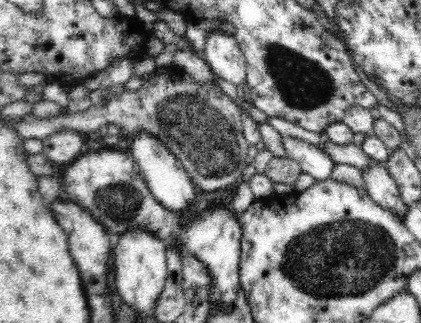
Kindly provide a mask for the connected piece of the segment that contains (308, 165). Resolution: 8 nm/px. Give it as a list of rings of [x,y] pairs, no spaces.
[[[281,137],[284,152],[286,152],[285,158],[298,163],[302,173],[309,174],[316,181],[330,177],[330,172],[334,168],[334,161],[322,149],[306,142],[306,140]]]

